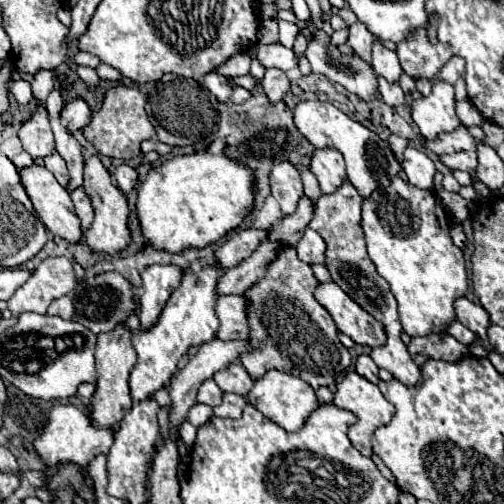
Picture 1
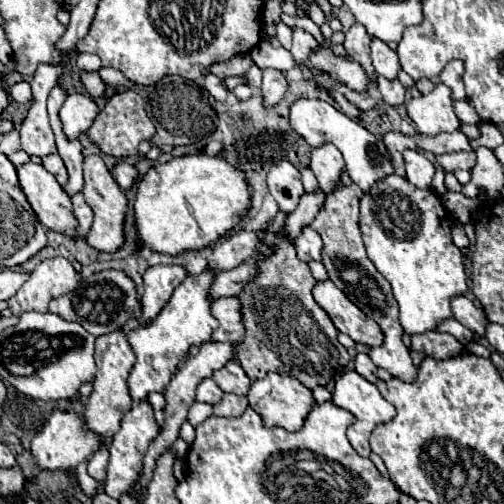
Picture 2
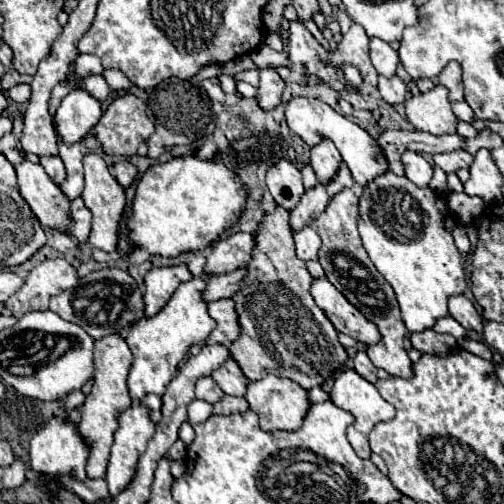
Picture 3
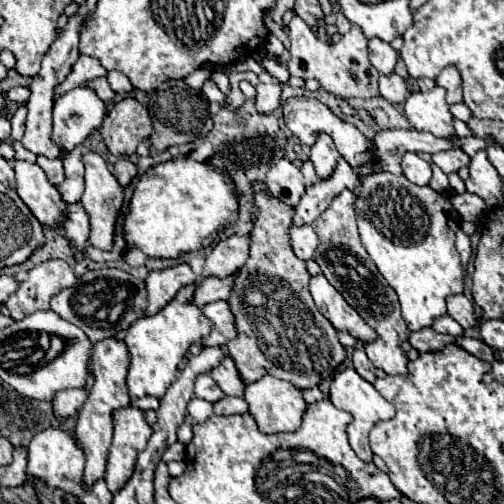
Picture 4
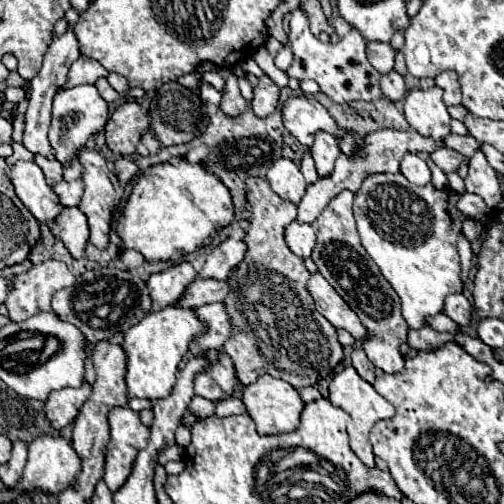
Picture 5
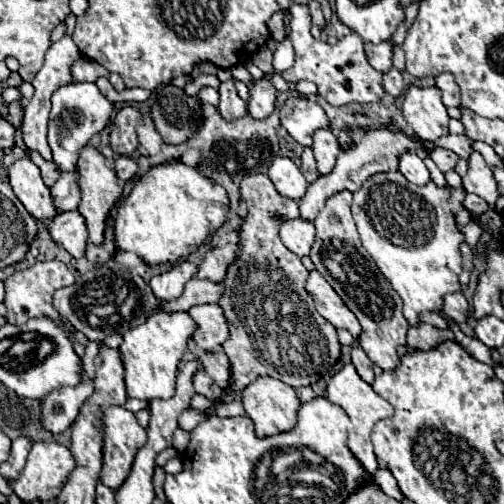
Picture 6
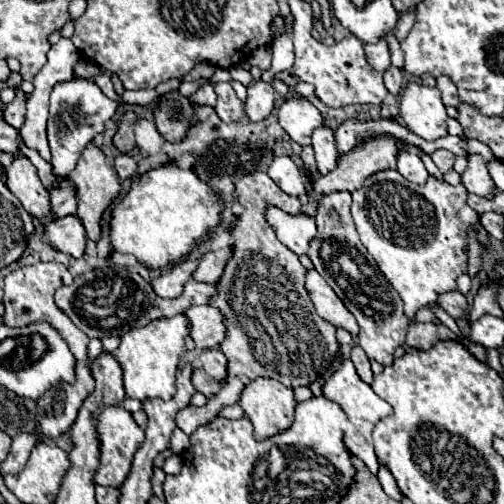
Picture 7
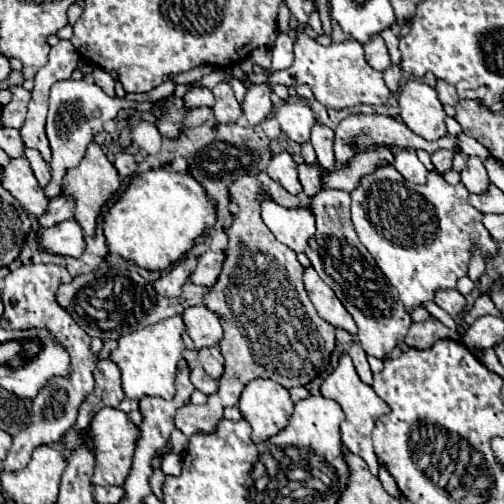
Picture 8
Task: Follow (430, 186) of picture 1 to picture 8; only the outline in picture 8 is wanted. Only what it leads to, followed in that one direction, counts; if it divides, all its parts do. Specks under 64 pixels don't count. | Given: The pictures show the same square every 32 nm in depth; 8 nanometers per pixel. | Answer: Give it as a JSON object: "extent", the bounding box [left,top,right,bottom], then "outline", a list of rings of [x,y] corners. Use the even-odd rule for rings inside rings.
{"extent":[394,148,428,184],"outline":[[[406,148],[396,150],[396,164],[394,164],[394,168],[408,182],[414,182],[414,184],[424,184],[426,182],[428,170],[424,168],[424,164],[418,160],[416,152],[412,152],[412,150],[406,150]]]}

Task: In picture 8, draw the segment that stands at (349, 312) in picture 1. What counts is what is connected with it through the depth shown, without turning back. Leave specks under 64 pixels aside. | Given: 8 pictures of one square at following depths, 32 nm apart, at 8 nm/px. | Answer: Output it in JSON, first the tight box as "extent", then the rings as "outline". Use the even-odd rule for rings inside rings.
{"extent":[304,268,358,336],"outline":[[[306,268],[304,286],[306,286],[306,292],[308,292],[308,296],[310,296],[310,300],[312,300],[312,304],[314,304],[314,308],[316,308],[320,318],[324,318],[332,326],[344,328],[352,336],[356,336],[358,328],[356,328],[354,318],[348,314],[348,310],[336,298],[332,288],[328,284],[324,284],[324,280],[316,274],[314,268]]]}

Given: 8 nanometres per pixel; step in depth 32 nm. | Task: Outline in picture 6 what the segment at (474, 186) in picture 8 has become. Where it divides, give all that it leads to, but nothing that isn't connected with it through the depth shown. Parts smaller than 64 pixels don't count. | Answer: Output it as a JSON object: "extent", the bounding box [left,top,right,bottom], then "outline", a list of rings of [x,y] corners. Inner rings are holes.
{"extent":[462,152,500,208],"outline":[[[474,152],[468,158],[468,174],[462,180],[464,180],[466,192],[478,194],[480,198],[484,198],[488,202],[490,208],[494,208],[496,200],[500,198],[500,190],[498,190],[496,178],[492,174],[492,168],[484,162],[480,152]]]}

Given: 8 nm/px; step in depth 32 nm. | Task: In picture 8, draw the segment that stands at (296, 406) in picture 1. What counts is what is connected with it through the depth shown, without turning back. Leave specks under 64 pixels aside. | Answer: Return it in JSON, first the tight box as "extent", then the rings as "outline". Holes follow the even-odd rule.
{"extent":[238,378,294,444],"outline":[[[264,378],[246,384],[238,406],[244,418],[252,424],[252,440],[258,444],[284,430],[294,412],[290,392],[278,382]]]}

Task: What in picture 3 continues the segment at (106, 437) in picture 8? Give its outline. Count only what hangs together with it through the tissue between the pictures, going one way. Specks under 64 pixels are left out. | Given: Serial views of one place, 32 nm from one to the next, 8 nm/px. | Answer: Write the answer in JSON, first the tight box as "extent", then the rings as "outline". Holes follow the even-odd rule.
{"extent":[106,404,156,498],"outline":[[[134,404],[120,416],[120,428],[114,436],[112,454],[106,472],[106,484],[112,498],[116,498],[134,480],[138,458],[144,454],[148,440],[154,436],[156,424],[150,420],[150,408]]]}

